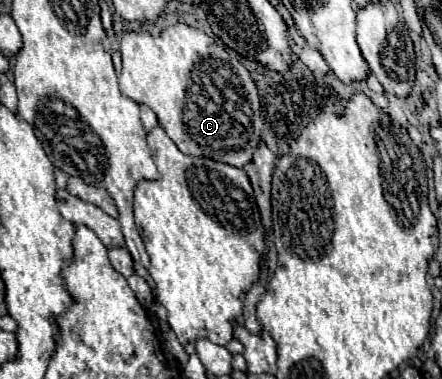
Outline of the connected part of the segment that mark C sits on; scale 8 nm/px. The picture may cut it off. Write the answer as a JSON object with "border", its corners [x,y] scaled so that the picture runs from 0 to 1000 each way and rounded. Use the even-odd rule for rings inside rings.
{"border":[[[396,63],[364,84],[360,95],[283,84],[274,100],[274,195],[269,195],[269,237],[278,253],[305,264],[310,274],[337,280],[378,359],[396,375],[396,385],[428,412],[464,412],[532,443],[550,443],[568,427],[572,401],[590,375],[590,274],[577,222],[541,164],[541,148],[527,132],[505,127],[491,106],[473,100],[459,79],[432,74],[423,63]]]}

